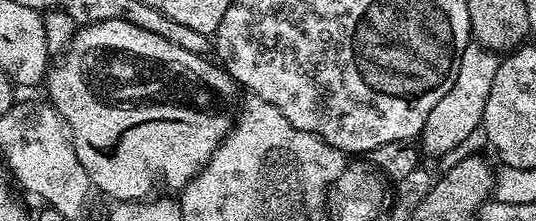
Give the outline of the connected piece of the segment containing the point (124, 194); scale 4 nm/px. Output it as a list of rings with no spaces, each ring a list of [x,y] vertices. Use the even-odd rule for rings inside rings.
[[[101,21],[100,23],[89,23],[80,26],[76,30],[75,37],[70,47],[58,60],[59,63],[50,68],[45,78],[47,87],[46,98],[49,100],[55,112],[65,121],[73,137],[73,145],[77,149],[77,161],[85,165],[85,173],[91,178],[91,186],[96,192],[104,191],[111,198],[111,201],[143,201],[155,186],[159,179],[167,187],[182,189],[186,187],[190,179],[195,177],[198,171],[203,170],[213,153],[221,145],[221,141],[231,132],[231,126],[235,124],[237,104],[241,99],[241,91],[231,74],[224,71],[218,62],[202,55],[189,53],[189,49],[180,49],[177,45],[169,45],[165,37],[157,37],[145,29],[137,29],[135,25],[129,25],[127,21]]]

